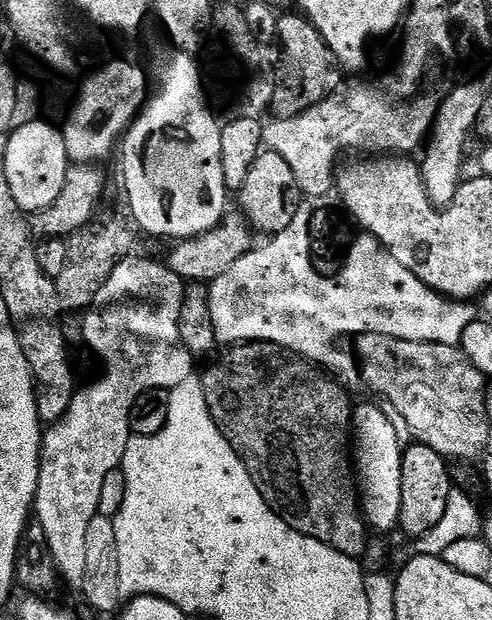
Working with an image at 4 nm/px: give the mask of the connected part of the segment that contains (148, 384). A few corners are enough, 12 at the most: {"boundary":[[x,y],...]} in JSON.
{"boundary":[[130,254],[80,325],[105,363],[41,437],[35,518],[81,586],[131,406],[194,375],[186,281]]}

